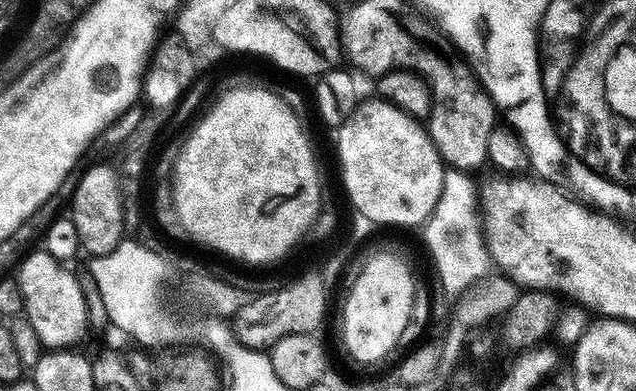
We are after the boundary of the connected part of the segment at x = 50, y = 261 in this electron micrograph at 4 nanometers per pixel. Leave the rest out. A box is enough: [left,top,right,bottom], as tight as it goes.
[18,251,90,350]

